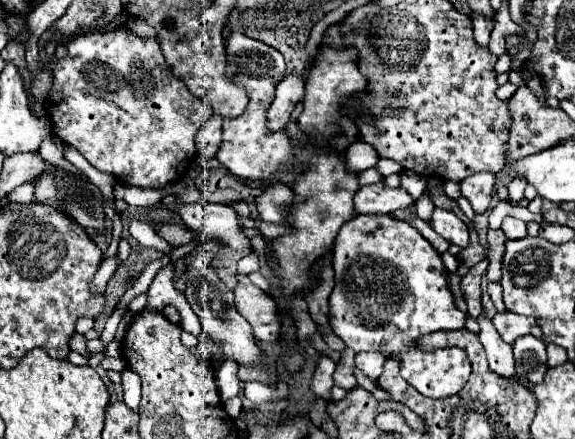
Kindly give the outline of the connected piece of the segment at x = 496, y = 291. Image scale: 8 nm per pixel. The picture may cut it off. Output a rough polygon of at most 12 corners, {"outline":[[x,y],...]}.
{"outline":[[489,282],[487,291],[497,312],[507,310],[500,283]]}

